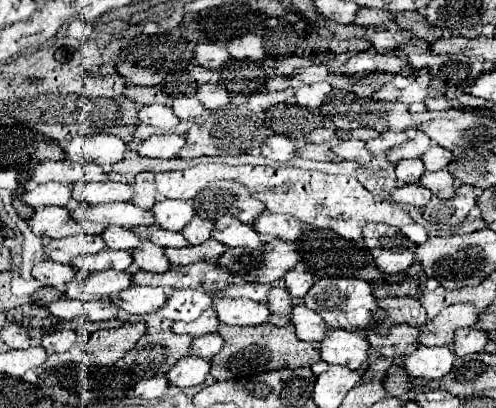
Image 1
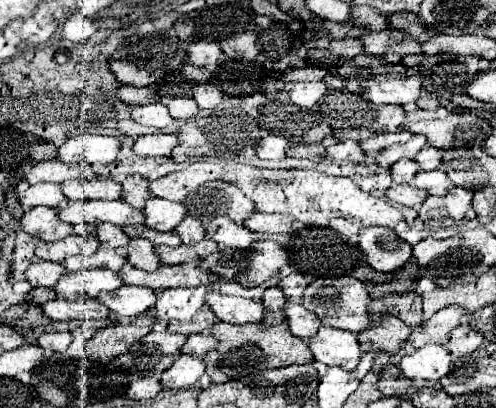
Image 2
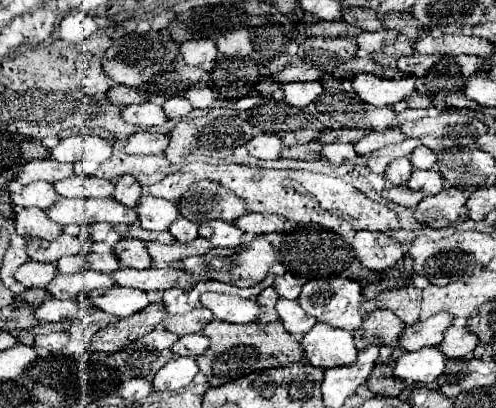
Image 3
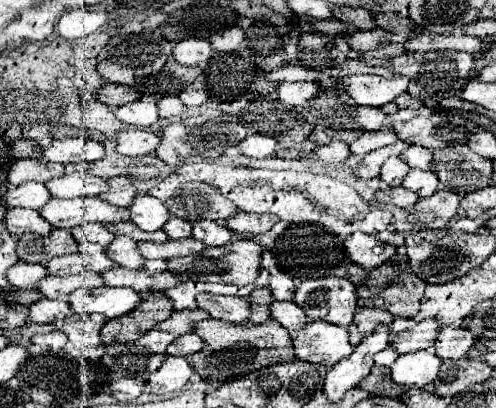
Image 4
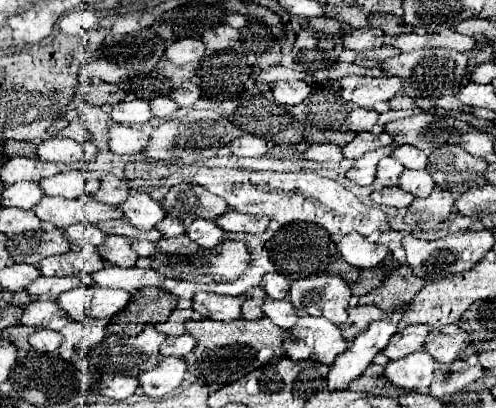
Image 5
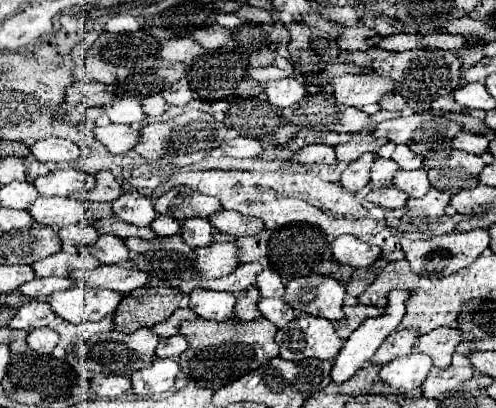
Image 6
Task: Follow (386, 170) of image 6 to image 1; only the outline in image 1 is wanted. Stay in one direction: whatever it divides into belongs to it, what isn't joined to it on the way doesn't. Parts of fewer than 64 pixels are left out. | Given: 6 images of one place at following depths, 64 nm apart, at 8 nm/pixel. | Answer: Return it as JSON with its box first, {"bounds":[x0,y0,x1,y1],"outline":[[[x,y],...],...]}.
{"bounds":[396,160,424,184],"outline":[[[400,160],[396,164],[396,178],[400,184],[416,184],[424,174],[424,164],[420,160]]]}

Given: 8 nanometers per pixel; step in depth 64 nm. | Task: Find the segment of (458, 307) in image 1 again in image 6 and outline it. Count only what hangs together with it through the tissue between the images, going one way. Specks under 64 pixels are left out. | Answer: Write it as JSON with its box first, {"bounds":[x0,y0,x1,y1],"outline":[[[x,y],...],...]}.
{"bounds":[372,330,418,364],"outline":[[[396,330],[392,332],[384,344],[376,350],[376,354],[372,356],[372,364],[386,364],[390,360],[394,360],[396,356],[402,354],[410,354],[414,350],[414,342],[418,338],[416,330]]]}

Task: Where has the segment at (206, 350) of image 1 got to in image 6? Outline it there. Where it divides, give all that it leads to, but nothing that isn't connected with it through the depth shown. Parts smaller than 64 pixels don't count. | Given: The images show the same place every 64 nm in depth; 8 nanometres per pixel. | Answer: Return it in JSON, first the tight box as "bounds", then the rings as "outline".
{"bounds":[156,336,188,358],"outline":[[[172,336],[172,338],[162,338],[160,344],[156,346],[156,356],[158,358],[178,358],[184,350],[188,348],[188,342],[184,336]]]}

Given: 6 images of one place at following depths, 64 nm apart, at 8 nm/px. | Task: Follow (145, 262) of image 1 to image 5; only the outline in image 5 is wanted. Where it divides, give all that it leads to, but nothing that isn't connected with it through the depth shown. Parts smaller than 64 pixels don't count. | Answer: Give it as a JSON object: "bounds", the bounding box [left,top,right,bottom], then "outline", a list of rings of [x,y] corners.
{"bounds":[96,236,138,268],"outline":[[[106,236],[104,244],[100,244],[96,252],[102,256],[102,260],[122,268],[132,268],[138,262],[138,256],[132,250],[130,240],[124,236]]]}

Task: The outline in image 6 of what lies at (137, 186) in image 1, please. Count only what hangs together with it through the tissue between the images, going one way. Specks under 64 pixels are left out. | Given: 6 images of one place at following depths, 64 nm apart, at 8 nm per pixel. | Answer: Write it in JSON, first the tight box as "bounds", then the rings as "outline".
{"bounds":[76,170,122,202],"outline":[[[102,170],[96,174],[96,184],[92,190],[82,190],[76,196],[82,196],[86,200],[96,200],[96,202],[114,202],[118,196],[122,196],[122,188],[112,176],[112,172]]]}

